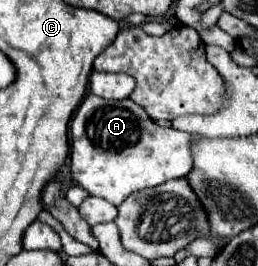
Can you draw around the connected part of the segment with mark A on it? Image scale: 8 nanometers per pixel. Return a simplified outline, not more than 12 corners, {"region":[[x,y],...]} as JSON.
{"region":[[87,95],[71,175],[121,205],[187,177],[193,135]]}

